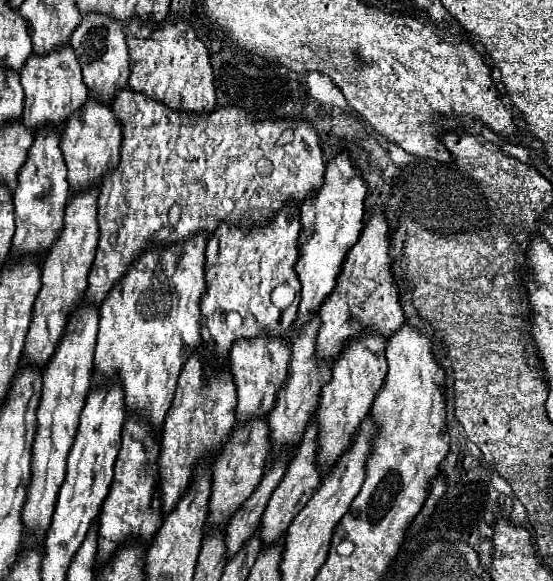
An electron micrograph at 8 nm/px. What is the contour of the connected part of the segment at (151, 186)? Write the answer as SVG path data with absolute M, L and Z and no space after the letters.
M130 86L114 98L112 110L124 128L120 162L114 170L108 170L100 182L100 242L86 290L86 298L94 304L100 304L106 298L106 292L126 274L132 260L146 248L160 242L184 242L184 238L190 238L198 230L214 232L220 220L228 220L230 224L244 222L248 226L254 222L264 222L272 218L278 206L284 206L288 198L302 202L308 194L322 186L322 138L306 120L254 120L240 106L232 104L216 106L212 112L190 114L184 110L166 108L164 102L152 100Z

